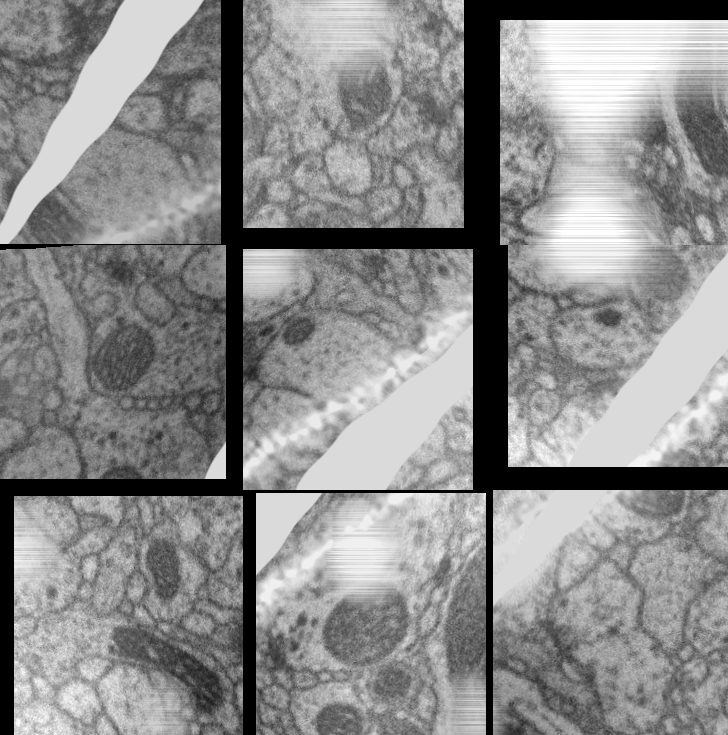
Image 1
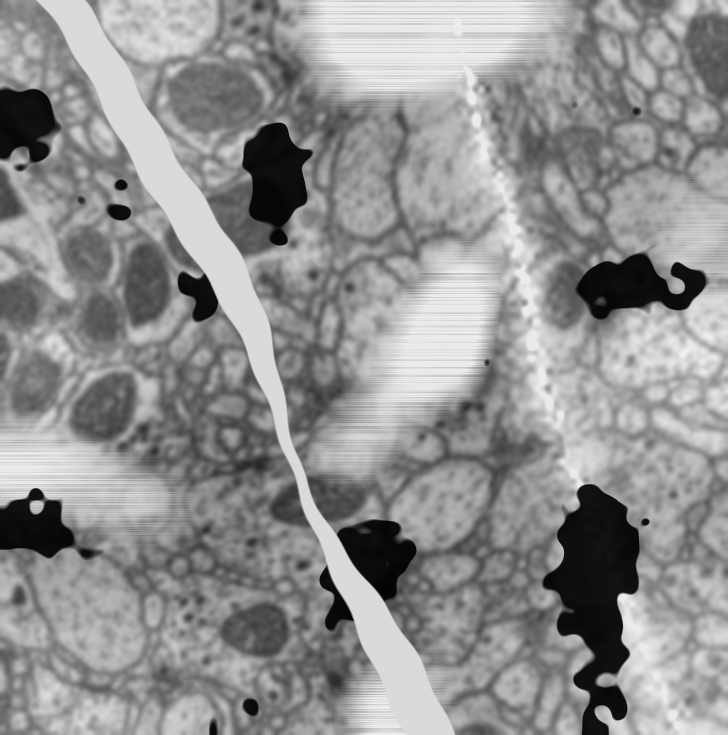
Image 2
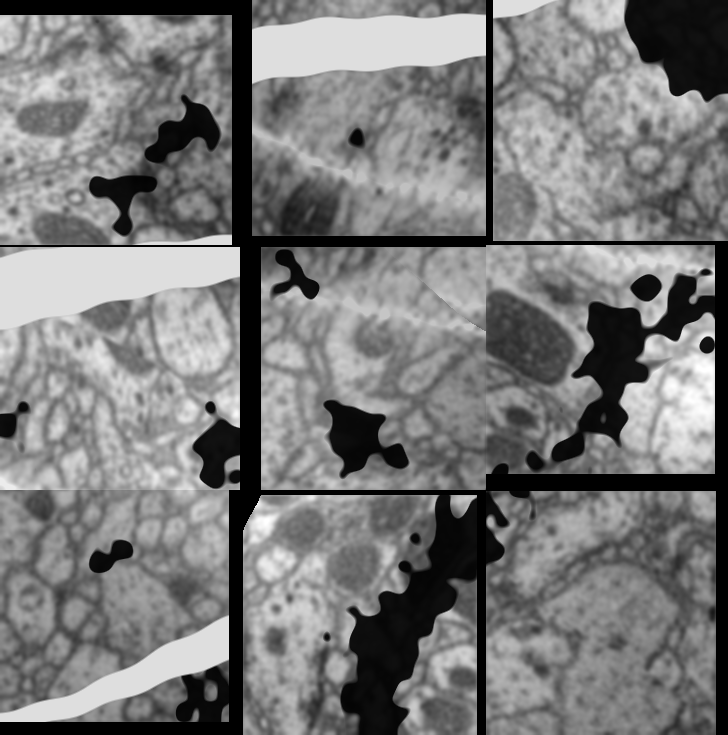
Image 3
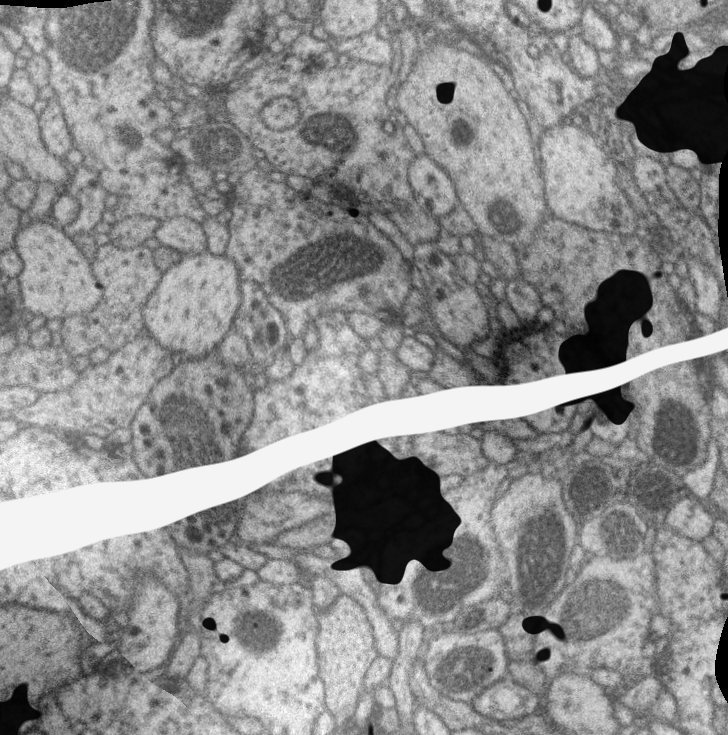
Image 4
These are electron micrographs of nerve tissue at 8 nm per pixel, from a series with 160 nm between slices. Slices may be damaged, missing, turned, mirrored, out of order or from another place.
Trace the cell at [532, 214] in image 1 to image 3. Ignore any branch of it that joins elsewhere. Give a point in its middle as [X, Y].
[462, 670]

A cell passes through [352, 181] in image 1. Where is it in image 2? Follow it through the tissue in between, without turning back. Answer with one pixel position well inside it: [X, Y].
[633, 419]

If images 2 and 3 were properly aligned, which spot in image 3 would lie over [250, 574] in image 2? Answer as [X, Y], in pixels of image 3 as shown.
[44, 168]

